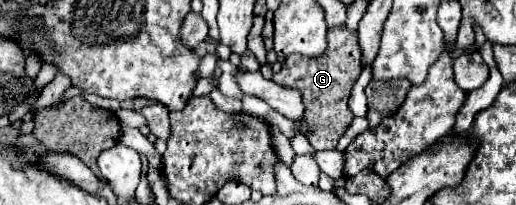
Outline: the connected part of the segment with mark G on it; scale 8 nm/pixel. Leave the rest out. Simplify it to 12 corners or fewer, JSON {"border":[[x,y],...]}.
{"border":[[329,29],[315,59],[289,55],[273,81],[299,89],[309,143],[335,149],[363,71],[357,31]]}

